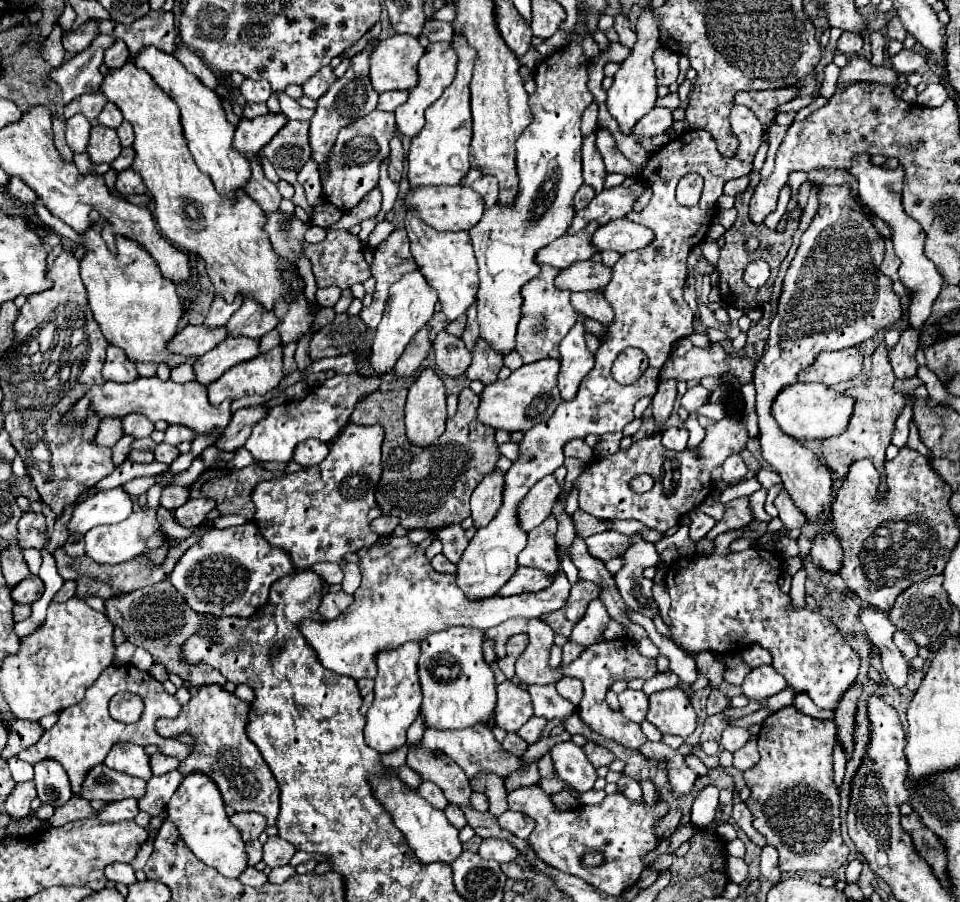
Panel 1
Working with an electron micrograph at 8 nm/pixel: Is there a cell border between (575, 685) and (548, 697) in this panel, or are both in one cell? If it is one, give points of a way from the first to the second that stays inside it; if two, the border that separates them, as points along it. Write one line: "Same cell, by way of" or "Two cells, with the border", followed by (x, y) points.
Two cells, with the border (553, 682), (554, 686), (557, 688), (557, 691), (567, 701), (570, 701), (576, 708)

